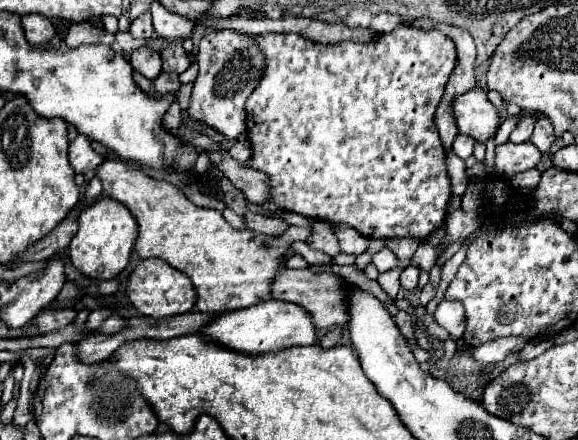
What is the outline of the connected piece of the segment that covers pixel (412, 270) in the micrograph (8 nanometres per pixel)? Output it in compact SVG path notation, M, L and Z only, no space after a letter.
M413 265L405 267L405 269L401 271L401 279L399 279L399 281L401 281L401 287L403 287L403 289L415 289L419 275L421 275L421 271L419 271L417 267L413 267Z

